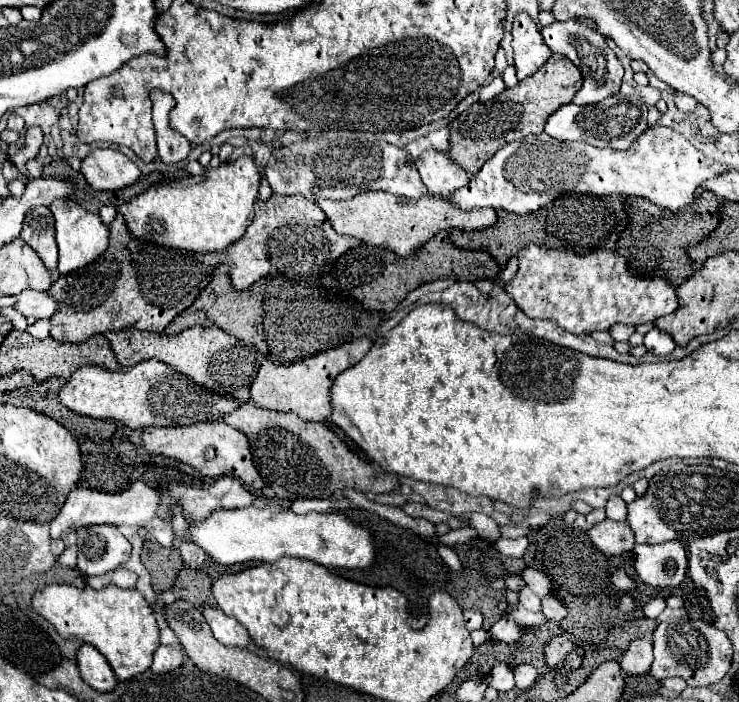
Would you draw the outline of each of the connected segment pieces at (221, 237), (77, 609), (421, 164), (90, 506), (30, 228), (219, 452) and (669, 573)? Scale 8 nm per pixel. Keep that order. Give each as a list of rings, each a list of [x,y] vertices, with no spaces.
[[[252,158],[224,162],[216,170],[206,168],[202,176],[190,182],[164,182],[150,186],[144,194],[122,204],[118,212],[124,216],[130,234],[158,246],[186,252],[224,252],[230,244],[244,236],[254,218],[254,202],[258,198],[260,170]]]
[[[50,584],[34,594],[32,608],[44,616],[62,638],[80,638],[98,648],[110,662],[118,680],[128,680],[134,678],[134,674],[146,672],[152,664],[154,650],[160,644],[156,618],[134,588],[108,584],[96,590],[92,586],[76,588],[70,584]]]
[[[430,150],[416,160],[416,170],[422,176],[422,182],[432,194],[448,196],[450,192],[468,184],[468,172],[452,162],[444,152]]]
[[[142,480],[134,482],[122,494],[106,494],[106,492],[98,492],[98,490],[90,490],[90,488],[74,488],[68,494],[60,514],[50,522],[50,536],[64,538],[66,534],[78,530],[80,526],[88,526],[88,524],[116,524],[116,526],[146,524],[158,516],[160,502],[162,502],[162,494],[154,488],[150,488]]]
[[[46,206],[30,210],[24,218],[24,228],[20,238],[36,250],[44,266],[54,272],[58,266],[58,246],[54,240],[54,218]]]
[[[196,422],[190,426],[168,426],[168,428],[144,428],[142,430],[144,448],[152,454],[164,454],[176,458],[188,466],[194,466],[198,472],[210,478],[218,478],[222,474],[234,476],[242,480],[248,488],[264,488],[264,482],[258,470],[252,464],[248,438],[236,428],[222,422]]]
[[[678,540],[662,546],[634,546],[634,568],[638,578],[654,588],[674,588],[684,580],[686,552]]]

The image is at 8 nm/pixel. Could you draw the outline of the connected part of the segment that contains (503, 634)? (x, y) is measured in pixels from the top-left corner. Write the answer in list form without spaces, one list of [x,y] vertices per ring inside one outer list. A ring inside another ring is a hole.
[[[502,616],[489,630],[491,637],[494,640],[502,640],[502,642],[516,642],[522,634],[522,628],[520,624],[516,624],[512,618],[508,616]]]

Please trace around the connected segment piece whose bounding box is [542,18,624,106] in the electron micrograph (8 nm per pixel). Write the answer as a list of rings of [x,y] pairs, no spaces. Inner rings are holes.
[[[570,18],[566,22],[554,22],[542,28],[542,38],[552,52],[564,54],[582,72],[582,88],[575,94],[572,100],[574,104],[579,106],[598,104],[620,90],[624,68],[616,54],[606,46],[604,36],[598,34],[596,24],[592,20]]]

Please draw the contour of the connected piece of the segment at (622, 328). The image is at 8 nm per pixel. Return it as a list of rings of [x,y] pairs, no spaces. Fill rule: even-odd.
[[[618,324],[618,326],[610,328],[610,336],[614,340],[622,340],[622,342],[626,342],[632,332],[634,332],[634,326],[626,326],[626,324]]]

